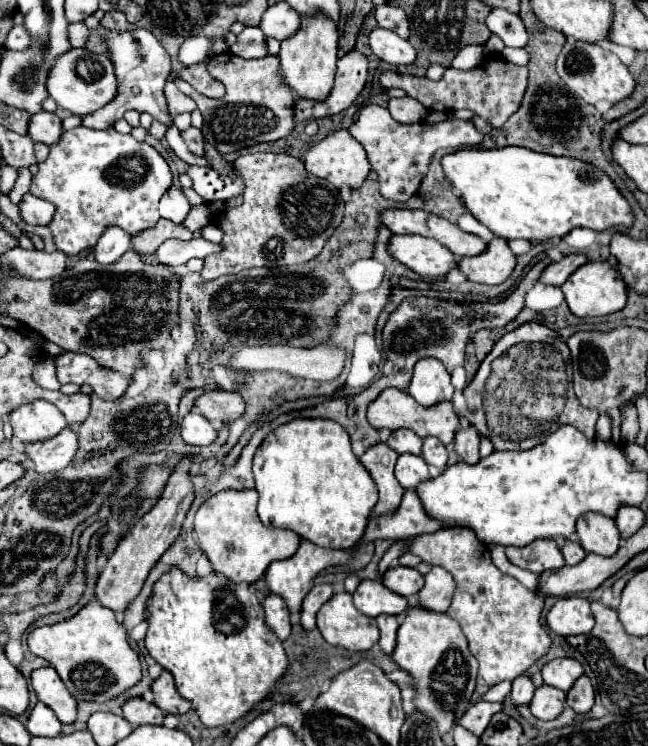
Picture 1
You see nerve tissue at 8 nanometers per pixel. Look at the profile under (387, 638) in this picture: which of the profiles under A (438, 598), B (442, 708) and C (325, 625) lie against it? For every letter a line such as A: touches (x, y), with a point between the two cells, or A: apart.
A: apart
B: touches (396, 639)
C: touches (378, 629)

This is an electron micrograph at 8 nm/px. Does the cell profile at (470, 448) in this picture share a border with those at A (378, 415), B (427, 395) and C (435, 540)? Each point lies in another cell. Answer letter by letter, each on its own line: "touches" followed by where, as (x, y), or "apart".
A: touches (454, 436)
B: apart
C: apart

